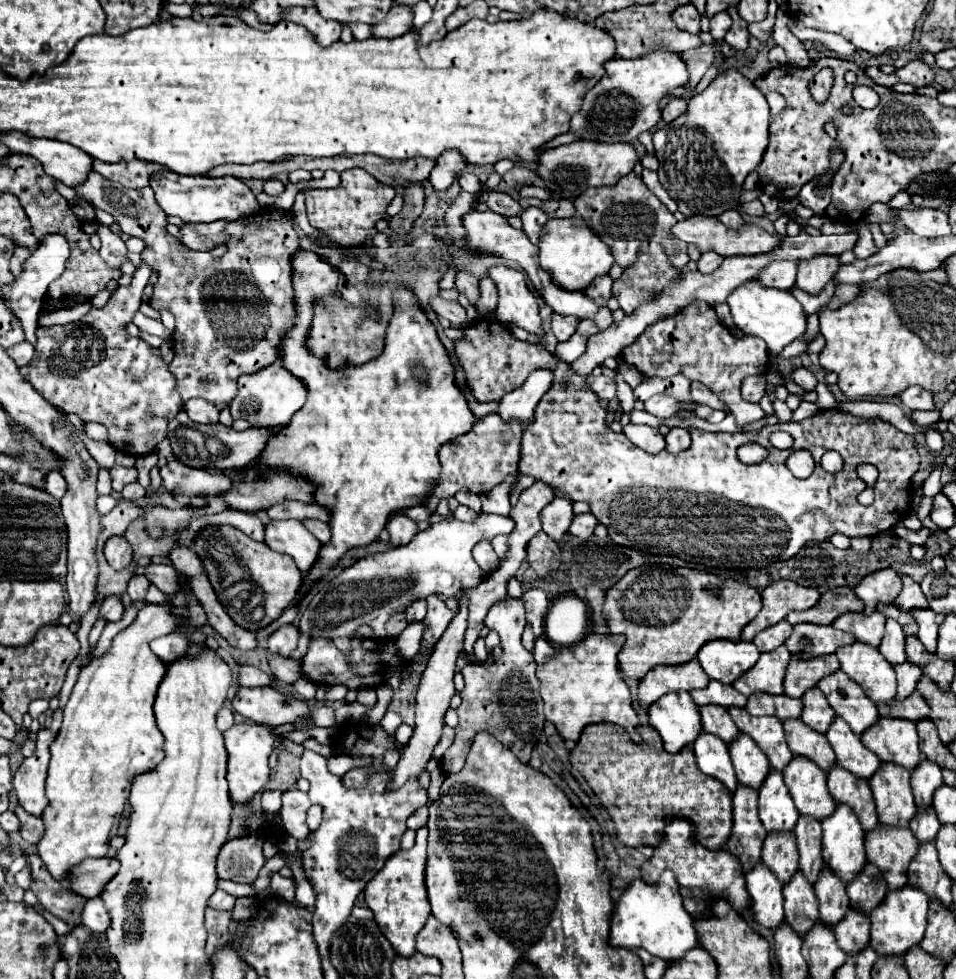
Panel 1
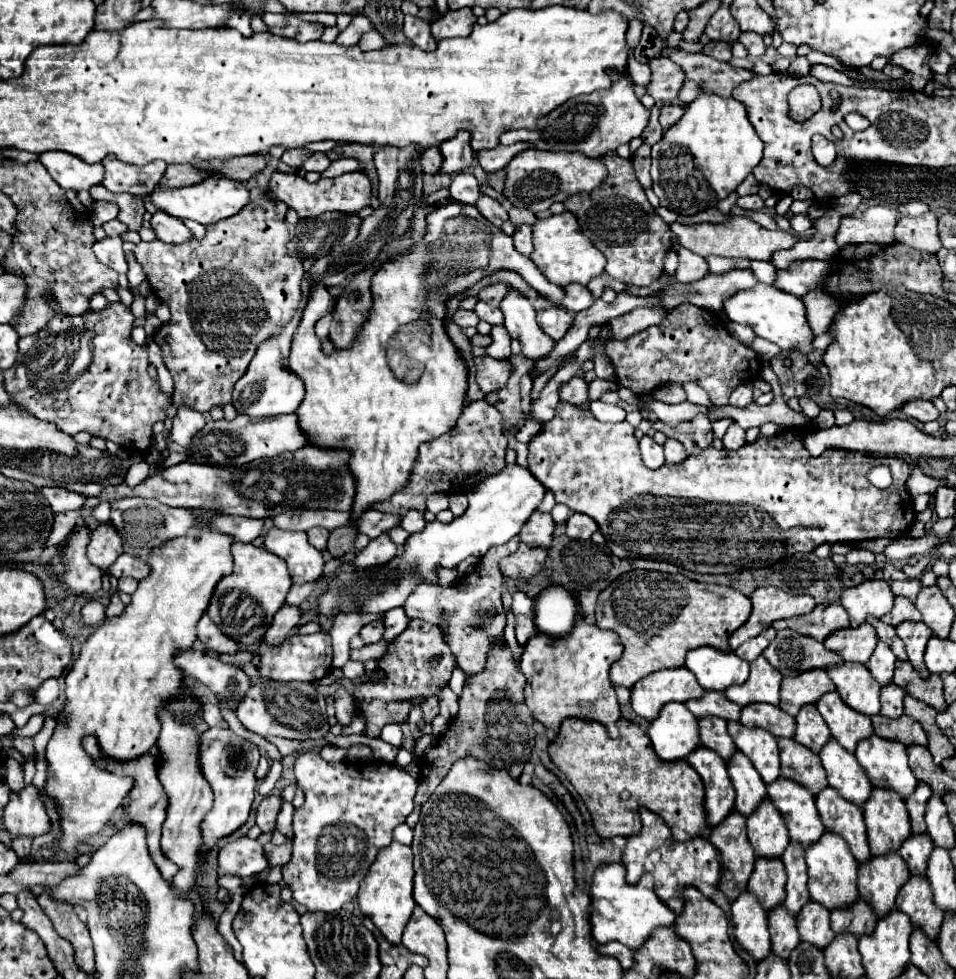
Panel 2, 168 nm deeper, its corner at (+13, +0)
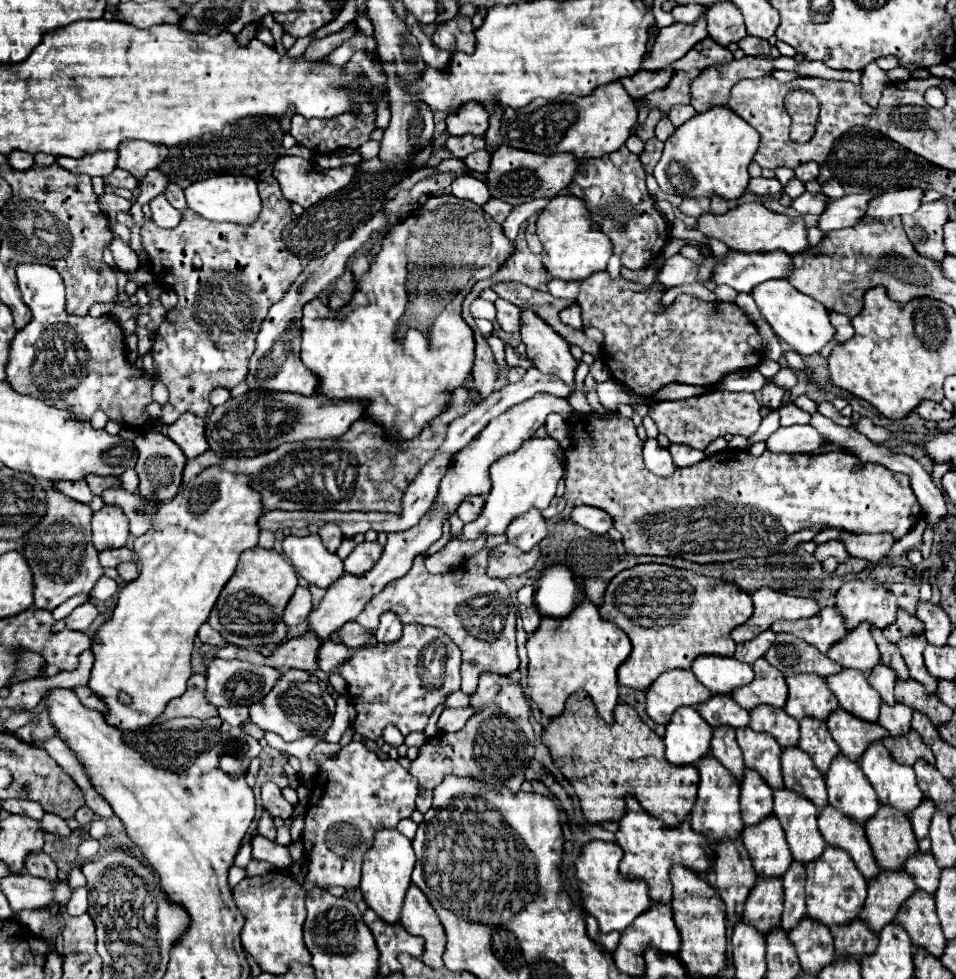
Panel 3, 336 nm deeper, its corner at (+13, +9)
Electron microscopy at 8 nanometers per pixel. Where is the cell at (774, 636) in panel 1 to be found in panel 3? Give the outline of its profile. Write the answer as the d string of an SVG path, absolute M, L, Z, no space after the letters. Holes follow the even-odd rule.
M766 630L760 636L756 636L754 640L738 644L734 658L744 664L754 664L754 660L762 658L768 652L768 648L774 644L774 640L776 640L776 634L772 630Z

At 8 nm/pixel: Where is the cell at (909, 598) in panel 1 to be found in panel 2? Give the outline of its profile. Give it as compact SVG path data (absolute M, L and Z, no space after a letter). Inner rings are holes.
M896 597L892 611L886 613L886 617L882 617L882 621L896 627L902 621L922 621L922 615L918 613L918 609L912 601L906 601L906 597Z

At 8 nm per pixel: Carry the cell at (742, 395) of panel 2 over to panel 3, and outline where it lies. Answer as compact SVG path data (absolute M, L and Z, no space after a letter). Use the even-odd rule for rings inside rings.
M710 390L700 396L676 402L652 402L648 416L656 422L658 432L668 436L670 442L688 444L696 450L706 450L716 438L722 438L726 434L746 438L754 434L762 422L760 404L754 394L728 390Z

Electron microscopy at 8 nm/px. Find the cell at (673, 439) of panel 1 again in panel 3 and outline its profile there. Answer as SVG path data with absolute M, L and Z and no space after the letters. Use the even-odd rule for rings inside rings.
M670 444L668 450L670 450L676 466L680 466L680 468L690 468L690 466L694 466L706 458L704 452L694 450L690 446L684 446L684 444Z

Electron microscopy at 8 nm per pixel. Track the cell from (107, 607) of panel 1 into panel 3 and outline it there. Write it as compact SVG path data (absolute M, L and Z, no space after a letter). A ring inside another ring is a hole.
M92 602L82 604L82 606L74 608L74 612L66 618L66 628L76 630L76 632L86 632L92 626L92 622L96 620L96 616L98 616L98 608Z

